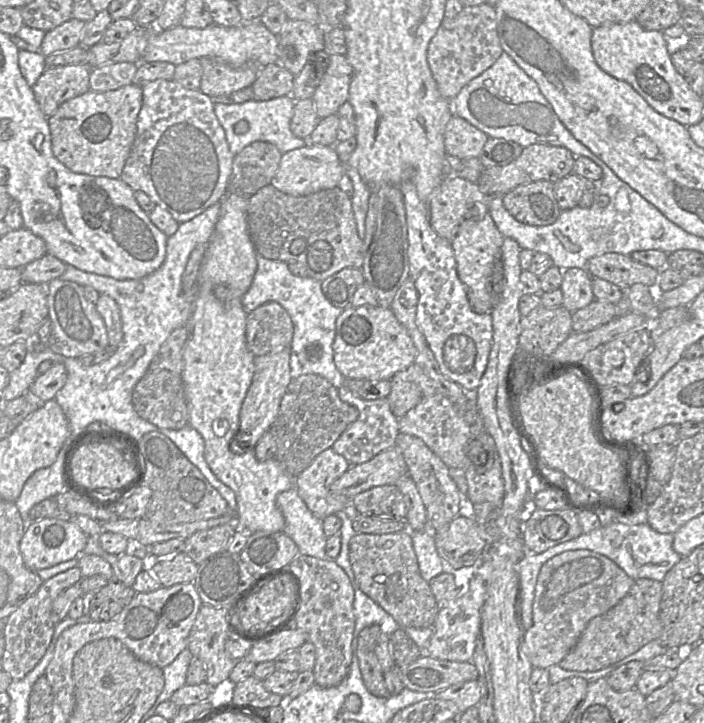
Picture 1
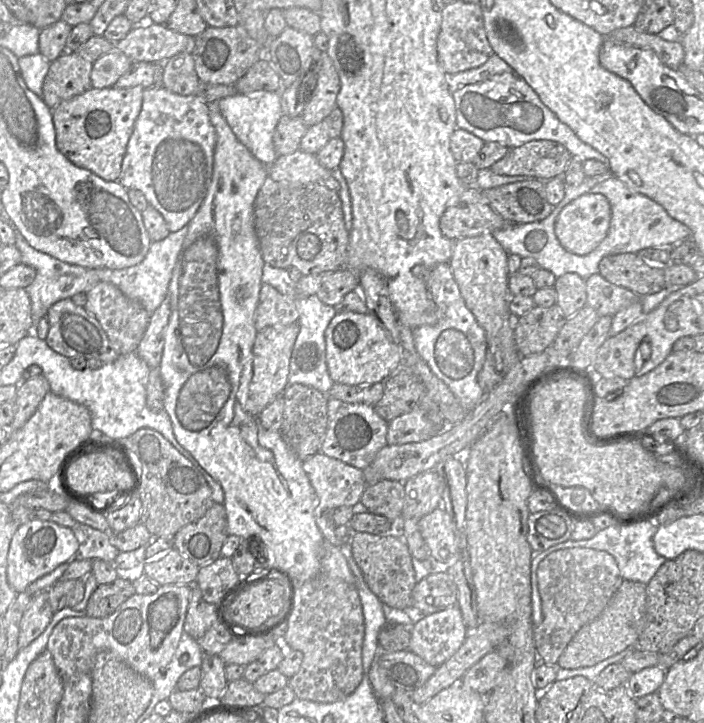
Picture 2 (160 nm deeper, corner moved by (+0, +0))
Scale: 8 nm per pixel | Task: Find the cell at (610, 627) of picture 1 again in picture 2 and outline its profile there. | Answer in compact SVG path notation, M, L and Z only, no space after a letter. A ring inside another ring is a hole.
M623 580L602 613L573 636L557 665L563 669L591 667L633 646L644 626L645 609L646 584Z

